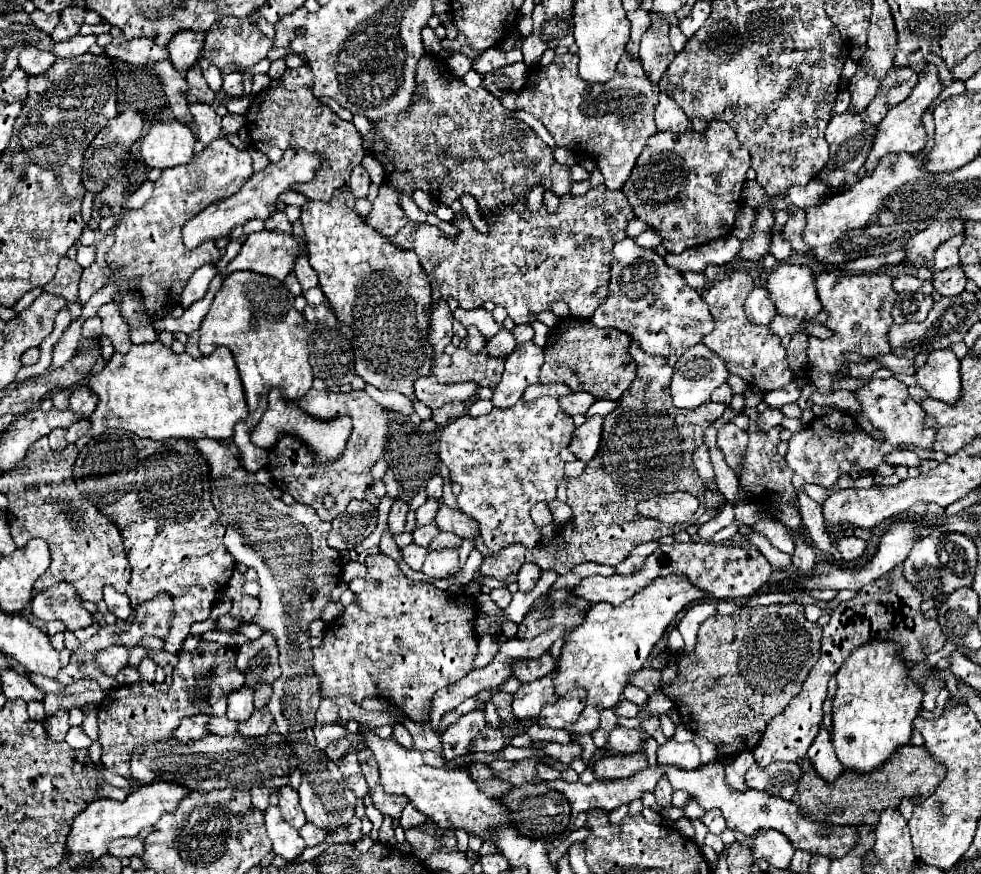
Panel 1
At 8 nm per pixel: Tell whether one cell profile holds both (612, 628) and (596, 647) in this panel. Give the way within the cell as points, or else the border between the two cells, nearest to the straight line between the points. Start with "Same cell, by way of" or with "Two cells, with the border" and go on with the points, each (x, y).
Same cell, by way of (599, 634)

